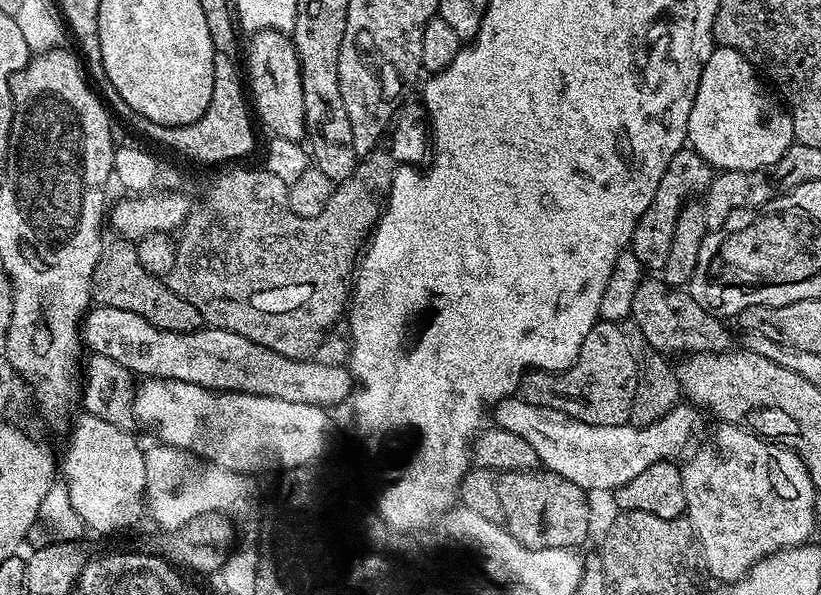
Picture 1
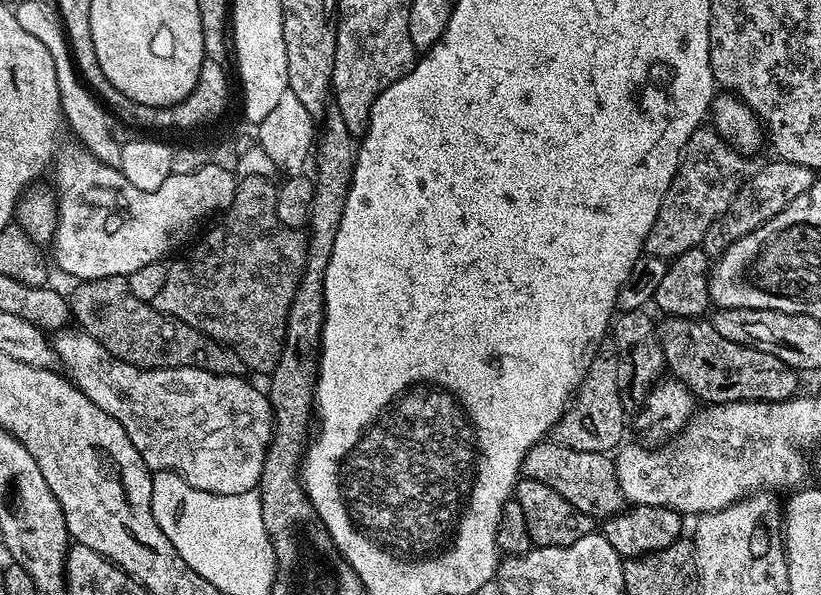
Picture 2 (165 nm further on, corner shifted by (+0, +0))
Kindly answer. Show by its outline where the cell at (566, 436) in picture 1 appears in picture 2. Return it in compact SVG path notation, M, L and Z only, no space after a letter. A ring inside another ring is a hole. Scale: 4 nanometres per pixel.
M732 400L703 410L680 432L680 445L674 442L650 447L636 442L636 445L625 443L619 447L614 458L616 477L627 503L662 505L686 516L701 516L728 508L754 491L790 490L804 482L805 451L797 447L793 443L794 436L772 418L772 401ZM743 443L744 458L732 454Z

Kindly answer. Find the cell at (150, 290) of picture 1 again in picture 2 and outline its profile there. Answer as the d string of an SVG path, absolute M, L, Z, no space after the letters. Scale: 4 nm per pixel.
M125 277L82 280L75 286L77 288L66 296L71 319L99 344L106 346L110 355L139 368L197 368L219 376L244 378L249 375L249 368L231 348L203 336L186 322L165 316L149 301L134 298Z

